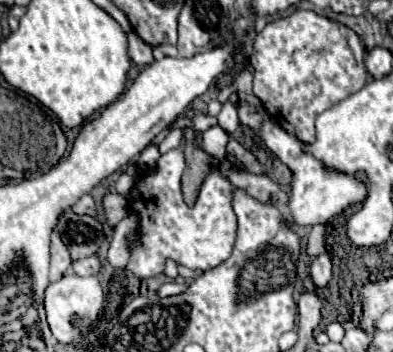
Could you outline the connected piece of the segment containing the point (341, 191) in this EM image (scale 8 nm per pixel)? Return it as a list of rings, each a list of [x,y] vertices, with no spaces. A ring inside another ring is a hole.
[[[265,121],[259,133],[263,145],[275,153],[293,173],[293,193],[289,199],[289,219],[287,225],[315,225],[315,223],[327,223],[347,207],[363,201],[367,197],[367,189],[361,181],[355,179],[355,175],[349,173],[337,173],[323,165],[323,161],[317,161],[311,153],[303,151],[303,145],[299,139],[289,135],[281,125],[275,121]]]

